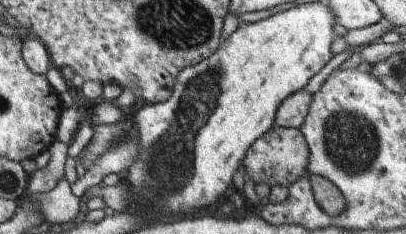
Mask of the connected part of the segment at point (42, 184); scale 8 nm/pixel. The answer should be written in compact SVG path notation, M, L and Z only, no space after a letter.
M57 139L57 144L53 144L53 148L49 148L51 157L48 164L37 169L29 181L30 194L50 191L61 179L66 177L68 147L68 143Z

